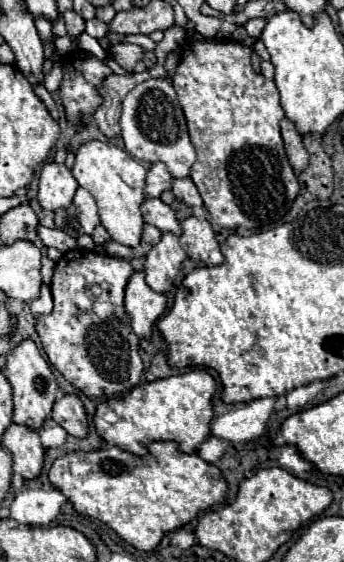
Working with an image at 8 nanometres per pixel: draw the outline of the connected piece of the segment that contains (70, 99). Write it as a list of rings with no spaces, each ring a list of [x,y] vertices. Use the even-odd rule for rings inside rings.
[[[70,51],[60,59],[60,63],[64,69],[64,77],[60,83],[60,99],[66,109],[66,119],[74,125],[84,125],[84,119],[92,117],[98,105],[102,105],[102,95],[98,93],[98,87],[108,75],[112,75],[112,69],[106,65],[106,61],[100,61],[86,51]]]

